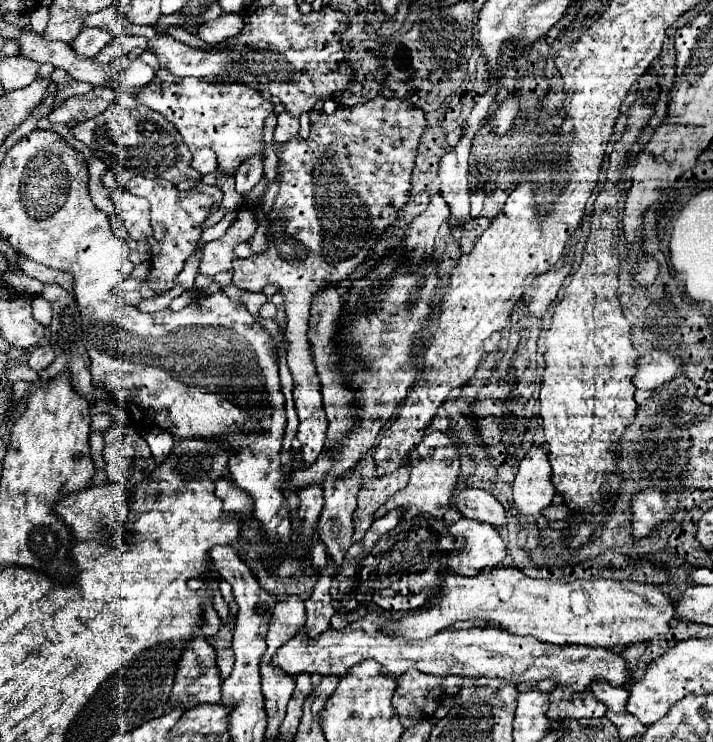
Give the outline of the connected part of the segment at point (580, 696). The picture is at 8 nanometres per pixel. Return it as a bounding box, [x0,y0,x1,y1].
[547,687,607,721]

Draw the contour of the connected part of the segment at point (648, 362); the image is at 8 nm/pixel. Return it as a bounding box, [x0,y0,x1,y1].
[633,351,681,389]

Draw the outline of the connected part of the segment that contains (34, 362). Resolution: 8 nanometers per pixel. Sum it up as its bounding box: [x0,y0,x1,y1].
[29,345,55,371]

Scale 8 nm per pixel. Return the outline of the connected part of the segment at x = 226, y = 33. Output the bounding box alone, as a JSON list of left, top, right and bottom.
[197,13,243,43]

